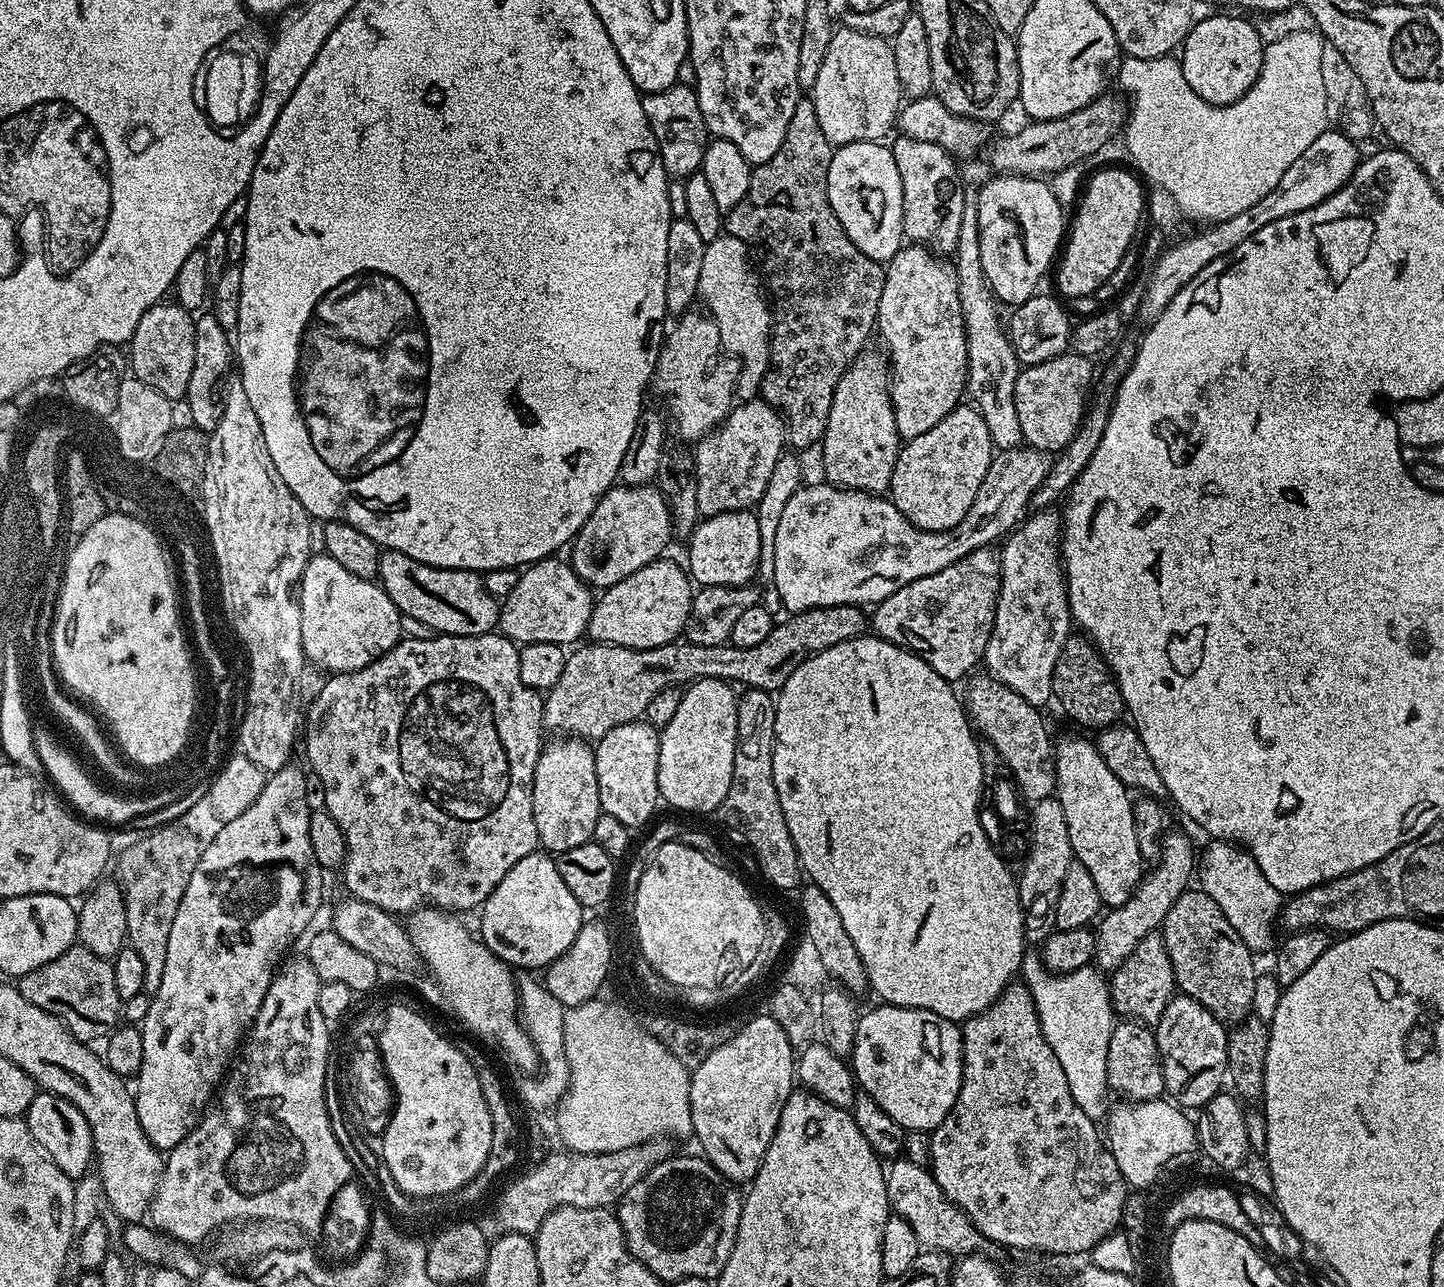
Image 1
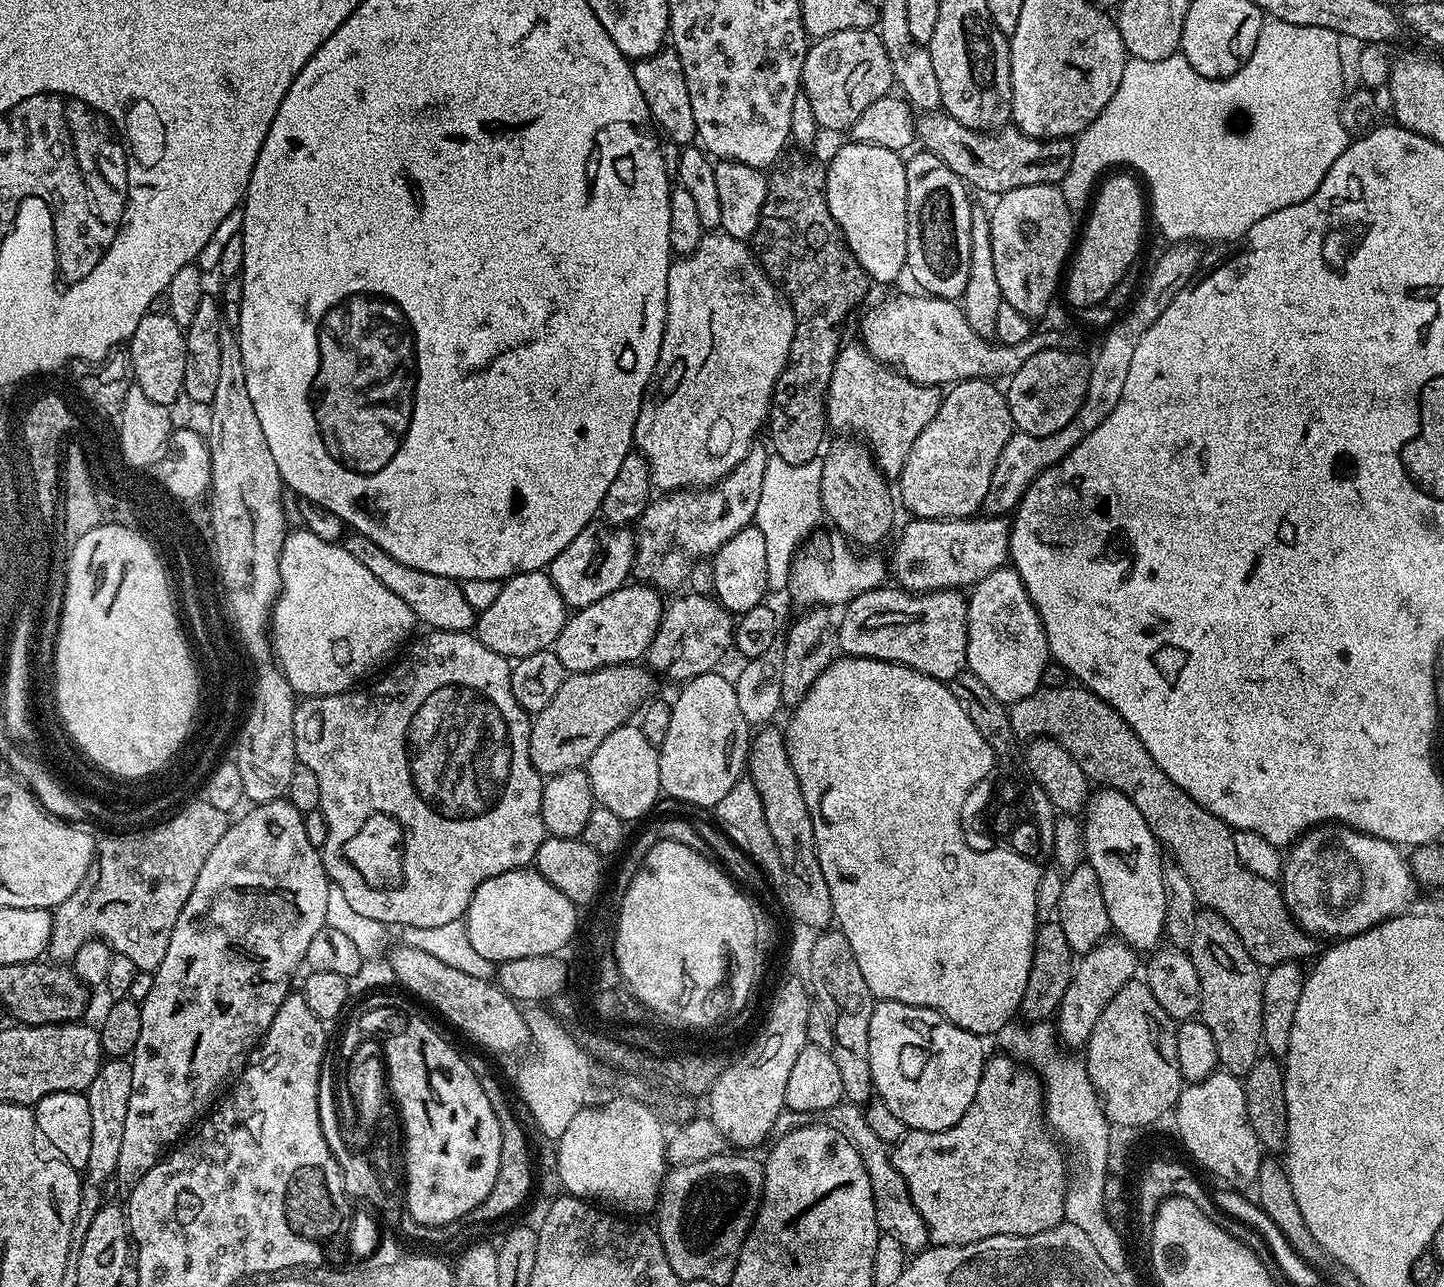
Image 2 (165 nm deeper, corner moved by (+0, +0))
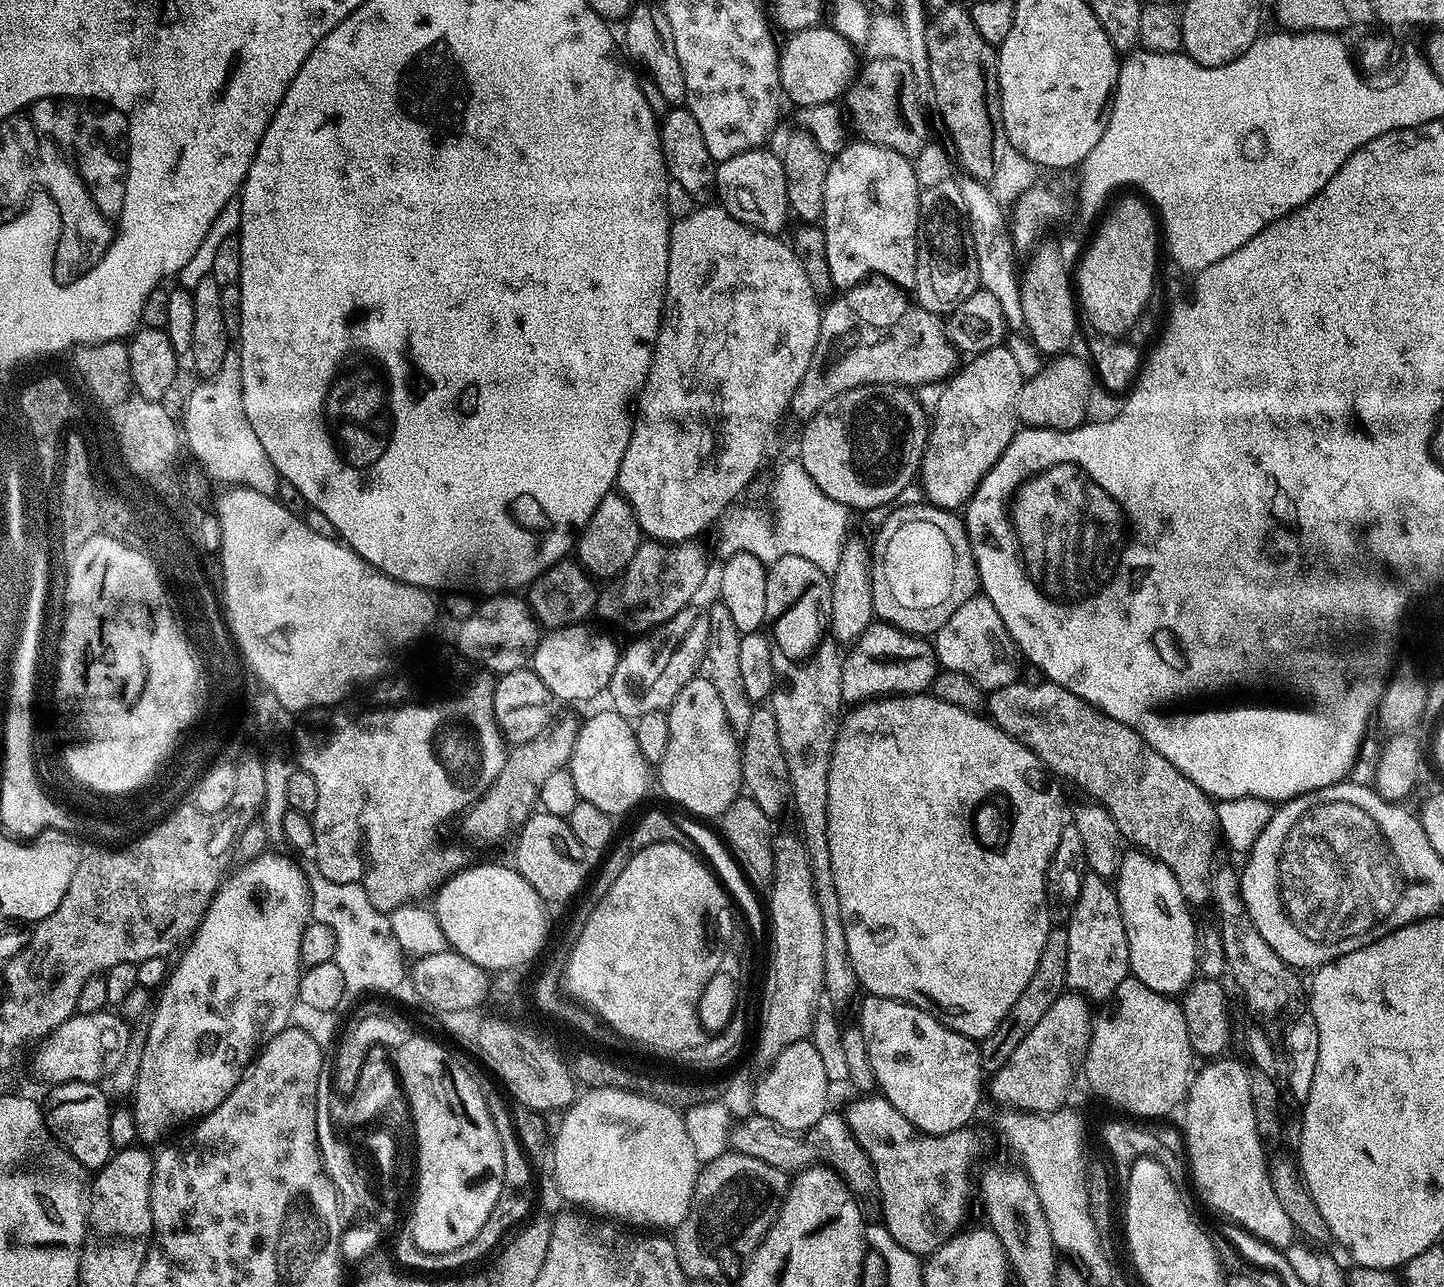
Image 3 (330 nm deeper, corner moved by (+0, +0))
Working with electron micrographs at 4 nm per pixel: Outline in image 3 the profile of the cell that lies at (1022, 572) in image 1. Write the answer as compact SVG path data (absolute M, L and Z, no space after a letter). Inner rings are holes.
M983 594L971 596L969 600L962 602L962 606L958 606L958 610L954 610L954 614L950 614L950 618L934 634L934 647L936 659L941 669L966 674L979 688L991 690L1001 688L1007 684L1017 683L1017 646L1010 638L1010 634L1002 622L1001 616L998 615L998 610L994 610L994 602L990 602L987 596Z

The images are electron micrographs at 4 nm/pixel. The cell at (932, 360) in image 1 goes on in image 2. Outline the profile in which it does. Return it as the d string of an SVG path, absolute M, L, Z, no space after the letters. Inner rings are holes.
M845 343L836 355L834 374L828 387L828 427L832 430L849 428L852 431L849 433L852 434L864 432L863 439L876 457L876 464L881 472L889 478L896 478L910 454L910 446L914 446L914 438L918 438L918 434L922 434L922 430L930 426L934 414L938 414L942 392L939 387L915 384L913 380L907 380L895 368L876 359L863 343L860 344Z

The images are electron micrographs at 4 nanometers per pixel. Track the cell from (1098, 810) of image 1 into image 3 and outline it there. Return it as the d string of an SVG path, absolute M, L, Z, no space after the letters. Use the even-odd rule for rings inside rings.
M1143 850L1128 851L1120 857L1114 887L1122 910L1122 922L1126 926L1130 972L1138 982L1150 986L1150 990L1172 998L1183 993L1197 975L1198 924L1192 921L1193 909L1184 899L1178 878L1170 874L1168 867Z

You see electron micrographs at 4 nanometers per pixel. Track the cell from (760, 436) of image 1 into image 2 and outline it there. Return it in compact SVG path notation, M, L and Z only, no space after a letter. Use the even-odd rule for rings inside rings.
M760 442L753 443L744 461L734 466L734 470L717 484L699 490L669 492L663 497L665 500L653 499L642 517L642 525L648 531L648 548L652 552L637 551L634 565L634 576L639 583L657 590L683 585L695 561L715 556L723 544L738 534L738 530L755 521L758 498L762 498L762 477L766 475L770 455L765 445L764 448ZM675 544L676 552L664 553Z

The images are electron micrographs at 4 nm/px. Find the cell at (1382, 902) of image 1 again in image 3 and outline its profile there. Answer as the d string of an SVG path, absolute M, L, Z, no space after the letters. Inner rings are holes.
M1017 682L991 689L986 696L986 712L997 728L1032 751L1049 773L1057 772L1058 775L1073 780L1088 795L1085 797L1101 804L1110 818L1114 818L1121 837L1127 843L1128 840L1132 843L1129 845L1163 862L1170 874L1178 878L1178 886L1182 886L1182 894L1189 905L1209 903L1214 865L1217 863L1216 843L1219 845L1222 840L1216 804L1211 796L1194 786L1194 782L1190 782L1186 774L1170 766L1170 762L1166 762L1162 754L1155 752L1139 732L1110 718L1090 702L1078 698L1078 694L1070 694L1070 690L1051 682L1033 688Z

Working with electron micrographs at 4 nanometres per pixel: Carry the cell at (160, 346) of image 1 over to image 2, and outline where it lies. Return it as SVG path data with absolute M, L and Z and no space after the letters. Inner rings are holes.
M152 314L142 318L142 322L138 322L138 326L134 330L132 339L127 341L127 348L130 354L131 379L134 381L135 387L142 390L142 394L146 394L146 398L150 398L153 402L158 402L165 406L174 402L178 396L183 393L184 379L186 378L186 332L178 326L178 322L174 322L174 318L168 314Z

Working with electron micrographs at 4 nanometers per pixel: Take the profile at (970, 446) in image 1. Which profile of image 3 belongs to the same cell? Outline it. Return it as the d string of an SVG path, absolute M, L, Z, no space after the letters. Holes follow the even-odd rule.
M1008 346L991 348L973 355L969 360L972 361L965 368L963 365L941 387L945 388L936 400L936 413L933 411L930 416L928 441L924 447L924 457L918 473L923 499L938 508L949 510L960 510L967 505L968 499L972 497L982 478L986 478L994 462L1002 458L1006 446L1010 446L1010 442L1015 438L1018 431L1016 399L1026 379L1025 373L1020 373L1020 364Z

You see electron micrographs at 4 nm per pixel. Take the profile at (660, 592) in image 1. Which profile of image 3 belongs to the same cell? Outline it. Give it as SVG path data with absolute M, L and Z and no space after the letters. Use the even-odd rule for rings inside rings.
M581 622L579 624L567 624L565 628L554 628L545 631L541 635L538 646L532 655L530 666L546 682L546 690L557 701L560 700L592 700L596 695L607 693L608 683L614 674L614 666L618 666L621 645L616 645L604 632L591 628L591 623Z

